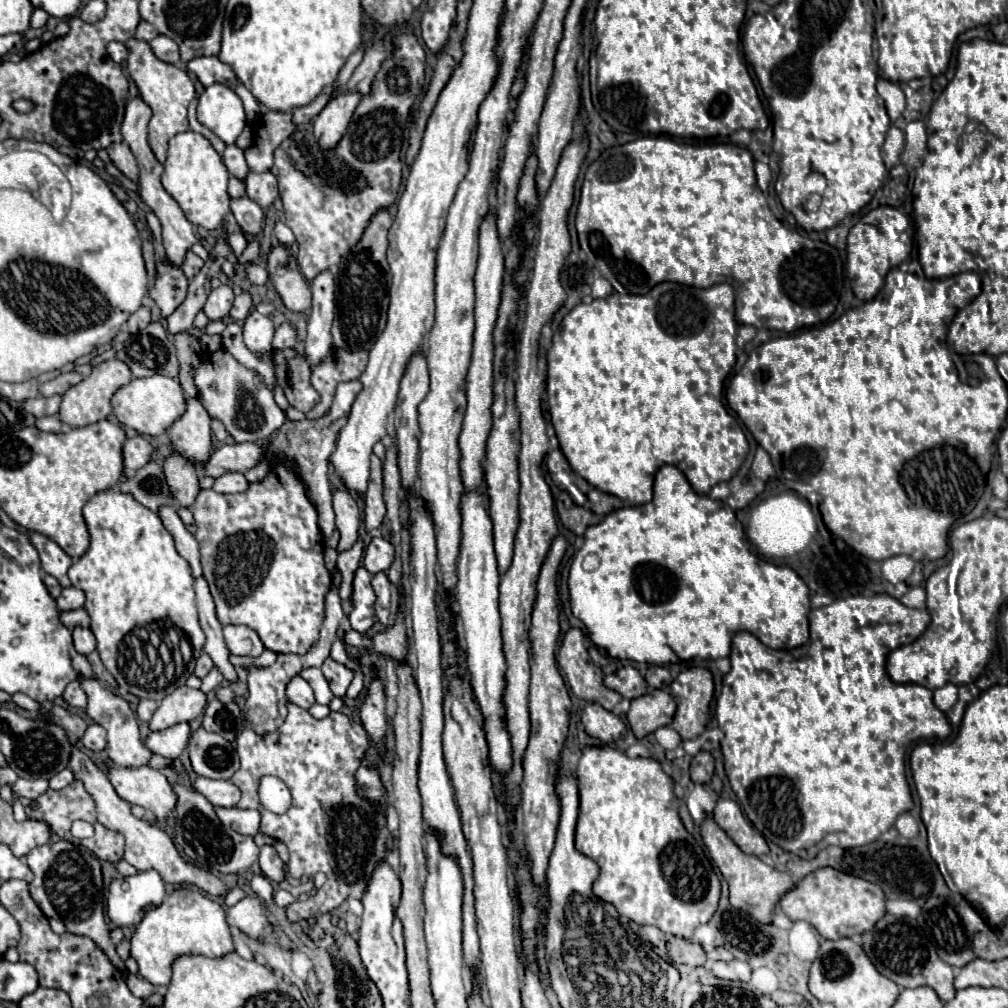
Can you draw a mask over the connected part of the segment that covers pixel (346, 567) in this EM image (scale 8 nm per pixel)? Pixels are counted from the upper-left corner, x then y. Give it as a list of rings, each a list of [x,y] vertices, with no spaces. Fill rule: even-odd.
[[[358,540],[350,550],[344,550],[338,554],[338,568],[342,572],[342,586],[340,586],[340,598],[344,606],[350,606],[350,598],[352,598],[352,580],[354,574],[360,566],[360,558],[362,558],[362,540]]]

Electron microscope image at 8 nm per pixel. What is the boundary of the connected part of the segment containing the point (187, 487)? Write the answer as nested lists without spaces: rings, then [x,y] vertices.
[[[172,454],[164,462],[164,476],[166,476],[166,484],[170,488],[172,498],[180,506],[190,508],[200,492],[196,466],[192,462],[184,460],[180,454]]]

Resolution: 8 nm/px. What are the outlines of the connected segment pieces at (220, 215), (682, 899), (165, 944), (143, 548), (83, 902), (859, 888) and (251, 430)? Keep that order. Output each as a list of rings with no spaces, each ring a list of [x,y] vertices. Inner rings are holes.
[[[192,130],[180,132],[170,140],[168,158],[164,162],[162,186],[178,202],[184,216],[206,230],[218,230],[224,226],[226,216],[230,214],[230,196],[228,196],[228,170],[224,168],[222,158],[212,148],[212,144]]]
[[[590,746],[582,750],[582,758],[578,762],[576,768],[576,778],[578,778],[578,788],[580,788],[580,816],[578,816],[576,824],[576,850],[586,854],[588,858],[592,858],[598,866],[600,866],[600,876],[594,882],[594,894],[600,896],[604,902],[610,902],[616,906],[616,910],[630,918],[636,924],[652,924],[656,928],[660,928],[662,932],[680,936],[690,940],[694,930],[700,924],[706,924],[712,914],[718,908],[718,900],[720,900],[720,878],[714,872],[712,862],[706,858],[704,850],[698,846],[698,842],[694,840],[694,836],[684,828],[680,816],[678,816],[678,798],[674,796],[674,782],[672,778],[662,770],[660,762],[650,760],[650,758],[628,758],[624,752],[612,748],[610,746]]]
[[[176,890],[162,906],[146,912],[144,920],[136,926],[136,932],[130,940],[132,958],[140,966],[140,974],[152,986],[168,986],[172,976],[172,964],[180,956],[208,956],[222,958],[234,952],[230,926],[226,922],[224,908],[204,896],[200,890],[194,890],[194,898],[186,890]]]
[[[102,490],[84,506],[82,514],[86,520],[86,528],[90,532],[90,548],[82,558],[78,558],[78,562],[74,562],[70,566],[68,578],[72,580],[72,584],[76,584],[86,594],[84,608],[92,620],[92,634],[96,636],[96,650],[100,652],[104,666],[116,678],[120,688],[128,690],[130,694],[134,694],[138,698],[152,698],[152,700],[160,702],[164,696],[168,696],[168,692],[174,692],[176,688],[184,686],[186,678],[192,674],[196,656],[200,654],[206,641],[205,634],[198,624],[196,596],[194,596],[194,588],[192,588],[194,578],[192,578],[190,566],[176,552],[174,540],[168,534],[168,530],[164,528],[158,514],[148,510],[140,502],[136,502],[132,494],[124,494],[120,490]],[[154,620],[170,620],[174,624],[172,628],[174,628],[176,638],[168,642],[168,646],[172,650],[172,660],[168,664],[162,664],[162,670],[158,670],[158,664],[156,664],[156,668],[148,674],[150,680],[136,684],[136,682],[128,680],[126,674],[118,666],[118,654],[120,654],[118,646],[128,632],[132,632],[134,628],[146,626]]]
[[[58,840],[52,844],[44,844],[34,848],[26,856],[26,864],[34,872],[34,882],[30,884],[30,896],[38,904],[38,908],[54,920],[60,920],[68,932],[78,936],[88,936],[94,940],[110,962],[124,970],[124,962],[120,960],[114,942],[110,940],[110,928],[104,920],[104,886],[102,886],[102,866],[96,856],[88,850],[80,850],[66,840]]]
[[[818,868],[800,880],[778,906],[790,920],[806,920],[820,932],[820,936],[828,940],[840,940],[870,932],[886,914],[886,896],[878,884],[872,884],[864,878],[856,878],[834,868]]]
[[[218,350],[204,356],[200,368],[194,372],[198,398],[212,418],[222,420],[228,434],[236,442],[262,442],[270,438],[286,422],[286,414],[276,406],[272,392],[264,386],[262,378],[244,368],[228,350]]]

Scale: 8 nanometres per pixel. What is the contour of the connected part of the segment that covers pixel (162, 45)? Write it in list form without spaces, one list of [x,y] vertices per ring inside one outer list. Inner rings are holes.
[[[156,36],[156,38],[150,42],[150,48],[152,48],[152,52],[156,54],[156,58],[160,58],[162,62],[180,64],[178,44],[176,44],[172,38],[168,38],[168,36]]]

